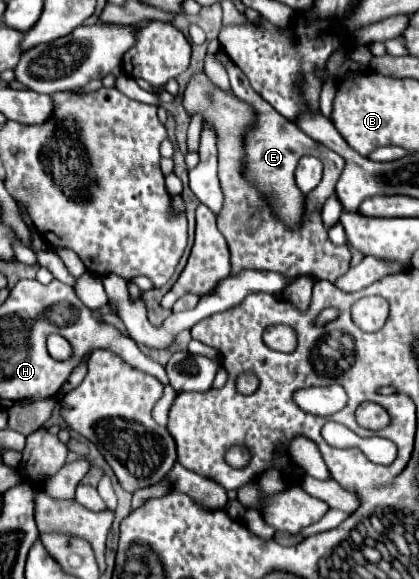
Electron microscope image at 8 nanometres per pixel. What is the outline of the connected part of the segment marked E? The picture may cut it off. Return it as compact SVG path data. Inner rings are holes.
M230 60L226 62L226 72L228 72L228 78L230 78L232 92L240 100L246 100L248 104L252 104L256 108L256 124L248 132L248 138L246 138L246 156L242 172L264 194L264 198L268 200L268 203L272 206L274 212L278 214L278 217L286 222L288 228L296 228L304 213L303 207L306 206L307 214L320 211L324 202L330 197L330 194L334 194L334 186L336 186L338 176L342 174L342 168L344 168L344 158L340 158L336 152L332 152L324 144L314 142L296 124L290 124L282 114L278 114L266 100L262 100L262 96L258 96L254 92L254 88L250 88L250 82L246 80L244 72L234 62L230 62ZM302 154L318 156L322 160L322 164L324 164L322 180L307 195L306 201L304 201L305 197L296 186L294 180L294 171Z

